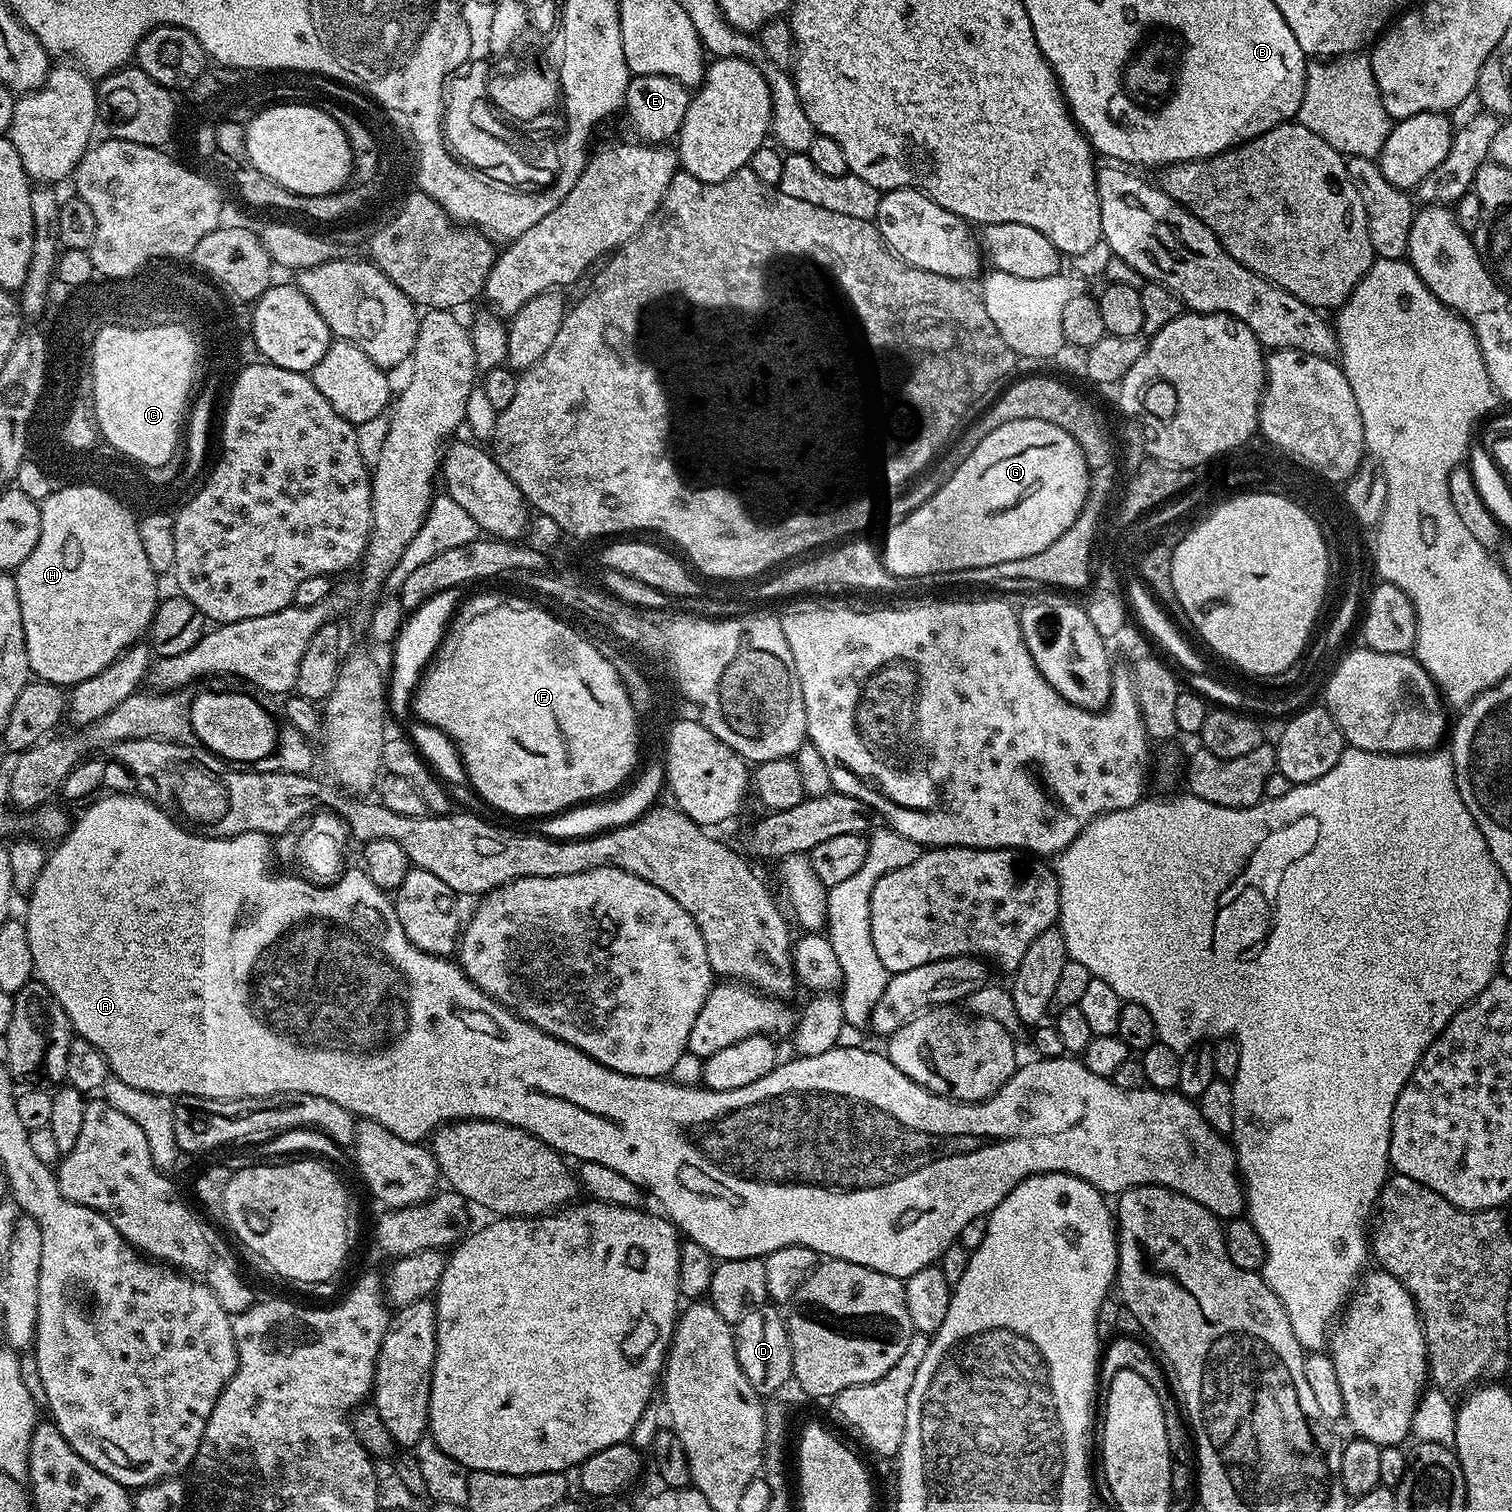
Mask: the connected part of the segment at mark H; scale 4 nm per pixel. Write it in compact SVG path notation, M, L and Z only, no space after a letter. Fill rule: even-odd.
M57 487L40 504L40 533L34 550L23 560L14 575L18 586L18 606L22 606L22 630L26 634L26 658L32 667L31 675L46 684L75 686L83 680L94 678L102 670L106 670L127 648L131 648L147 633L152 626L152 615L156 612L158 595L156 596L156 580L158 574L150 566L146 558L146 550L142 550L142 538L138 538L138 530L134 521L128 520L124 514L124 505L115 504L102 498L102 494L90 494L82 490L64 492Z

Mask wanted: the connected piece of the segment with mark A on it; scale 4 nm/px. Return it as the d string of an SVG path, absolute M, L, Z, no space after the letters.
M139 794L102 796L91 801L81 812L84 813L81 814L80 821L77 824L75 821L71 825L68 835L63 837L53 847L57 848L51 849L46 866L42 870L42 874L38 874L38 882L33 886L30 895L27 897L27 900L29 900L26 923L28 926L28 937L30 938L32 967L38 979L54 994L54 998L58 998L62 1010L66 1010L68 1020L72 1023L73 1033L81 1036L86 1042L90 1042L102 1053L106 1058L108 1071L111 1075L117 1076L119 1080L126 1082L126 1086L134 1086L137 1090L146 1090L150 1094L162 1094L163 1096L173 1098L201 1096L202 1098L214 1098L215 1100L247 1100L262 1096L283 1096L285 1094L299 1094L302 1092L318 1094L318 1098L330 1098L330 1102L338 1102L338 1106L342 1106L347 1112L352 1113L353 1116L378 1122L382 1126L386 1126L386 1130L397 1133L402 1139L409 1142L427 1141L440 1125L447 1124L453 1120L493 1120L494 1122L509 1124L515 1128L526 1130L532 1136L537 1136L542 1143L550 1146L565 1158L573 1156L576 1162L598 1162L603 1166L608 1166L611 1170L618 1171L623 1177L628 1178L630 1182L636 1183L649 1197L652 1195L664 1207L662 1209L663 1215L671 1220L687 1239L698 1242L698 1246L706 1246L706 1250L710 1250L710 1254L717 1261L737 1260L738 1258L763 1258L769 1256L774 1250L782 1250L782 1246L801 1244L802 1246L810 1246L810 1250L814 1250L821 1257L830 1260L854 1262L858 1266L866 1266L870 1270L878 1270L882 1274L890 1274L894 1278L905 1281L909 1276L918 1274L918 1270L926 1270L933 1267L940 1257L944 1255L945 1250L951 1244L955 1244L961 1239L960 1235L963 1234L964 1227L967 1224L974 1223L979 1216L980 1219L987 1217L988 1213L996 1209L998 1202L1002 1202L1002 1198L1006 1198L1006 1194L1010 1194L1010 1190L1014 1190L1014 1186L1018 1186L1026 1178L1037 1176L1043 1172L1065 1172L1071 1176L1077 1176L1086 1182L1090 1182L1090 1186L1094 1186L1099 1192L1105 1194L1111 1194L1111 1192L1119 1194L1125 1192L1128 1188L1137 1188L1143 1184L1162 1186L1163 1188L1174 1190L1194 1202L1198 1202L1198 1206L1206 1206L1206 1210L1210 1210L1217 1218L1236 1218L1245 1211L1246 1197L1242 1177L1238 1171L1235 1147L1221 1133L1212 1129L1210 1122L1206 1122L1206 1118L1200 1113L1199 1107L1189 1100L1188 1097L1180 1095L1179 1091L1151 1086L1145 1086L1138 1090L1122 1090L1122 1086L1113 1084L1109 1077L1099 1076L1090 1070L1086 1070L1086 1066L1079 1059L1036 1058L1033 1064L1028 1064L1025 1068L1024 1065L1017 1067L1016 1073L995 1094L989 1096L988 1099L975 1104L966 1104L949 1100L946 1096L936 1096L933 1092L927 1092L925 1088L918 1086L918 1082L906 1078L906 1074L902 1074L902 1070L898 1070L898 1066L894 1066L890 1062L888 1055L883 1051L867 1052L864 1048L844 1048L845 1046L837 1046L826 1050L826 1054L796 1056L791 1058L792 1060L786 1061L785 1064L784 1061L777 1063L770 1074L758 1078L758 1082L750 1082L750 1086L738 1086L738 1090L722 1090L719 1092L718 1090L710 1090L703 1086L674 1084L668 1078L657 1078L655 1076L642 1078L641 1076L618 1074L614 1070L594 1062L594 1058L590 1058L582 1050L578 1050L574 1046L570 1046L566 1042L562 1042L558 1038L538 1030L534 1025L526 1023L521 1016L515 1016L510 1009L503 1007L500 1001L492 999L478 985L470 982L468 977L465 976L464 971L460 969L459 963L442 956L431 956L420 949L416 949L406 934L403 933L402 925L398 920L398 914L395 913L395 906L390 899L389 893L385 889L374 886L374 882L370 882L368 873L359 867L356 867L357 869L350 869L351 867L349 867L341 875L340 879L329 887L311 884L296 874L295 876L271 876L268 873L268 867L274 864L274 855L272 850L273 841L269 837L263 836L260 832L238 834L237 836L227 836L226 838L201 836L199 832L181 826L168 813L163 812L157 804L152 803L152 801Z

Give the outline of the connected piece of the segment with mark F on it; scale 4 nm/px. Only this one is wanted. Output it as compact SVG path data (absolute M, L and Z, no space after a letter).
M484 592L481 596L470 597L469 600L467 597L467 599L461 603L456 615L452 617L449 623L447 632L444 633L444 638L440 642L440 647L436 649L435 656L432 657L430 663L425 667L424 675L421 676L420 683L416 686L416 692L412 695L411 711L413 713L416 712L414 716L417 721L436 727L442 734L448 736L449 739L452 740L463 760L467 783L474 789L475 795L479 797L481 801L484 799L490 807L497 808L498 811L505 812L508 816L532 816L531 818L547 817L558 812L563 812L564 809L582 804L584 801L599 800L603 797L607 797L609 794L615 793L638 768L638 761L636 762L636 755L640 752L640 728L636 725L638 715L635 712L635 708L630 704L630 698L627 697L623 682L619 680L619 676L615 672L615 666L613 666L611 659L609 659L608 656L600 654L595 643L591 644L586 637L579 636L570 625L563 624L558 617L551 616L546 609L539 608L538 605L531 604L530 601L523 600L520 596L503 596L500 592Z

